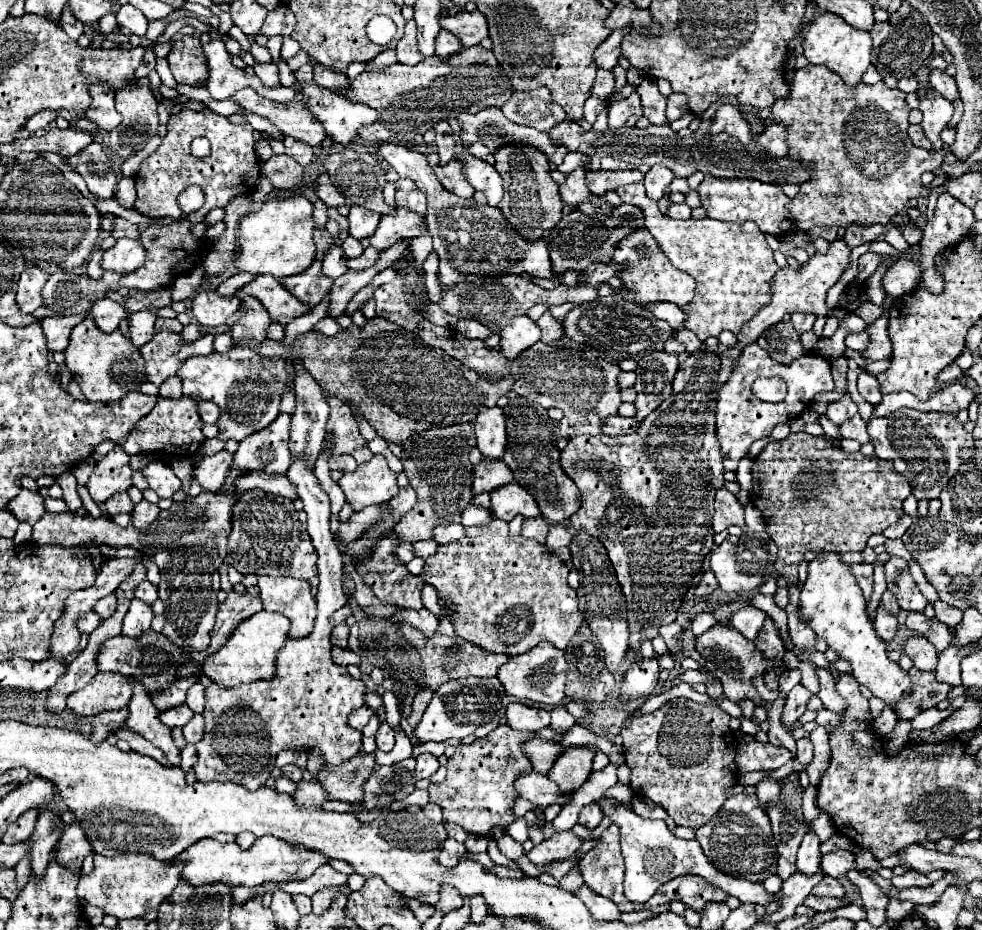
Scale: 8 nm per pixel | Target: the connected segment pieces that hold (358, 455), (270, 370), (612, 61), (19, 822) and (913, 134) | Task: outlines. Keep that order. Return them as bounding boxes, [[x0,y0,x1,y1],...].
[[326,395,372,463],[176,347,294,441],[594,27,630,69],[2,809,38,845],[908,125,932,149]]

